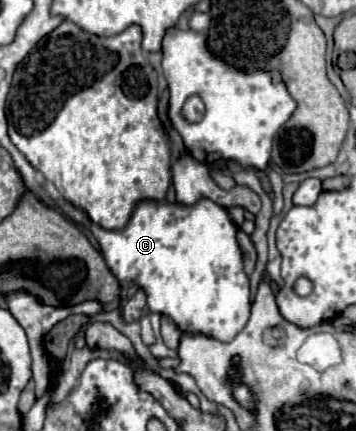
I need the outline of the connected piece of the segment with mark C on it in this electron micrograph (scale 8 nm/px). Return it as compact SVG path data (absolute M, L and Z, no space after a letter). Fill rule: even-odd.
M203 198L191 206L179 202L143 200L135 206L129 222L121 230L105 230L93 222L87 224L95 236L103 260L121 286L139 286L147 296L151 314L165 314L185 334L205 334L221 342L233 340L245 328L251 312L249 278L243 270L243 252L237 242L237 226L229 212L219 204Z

